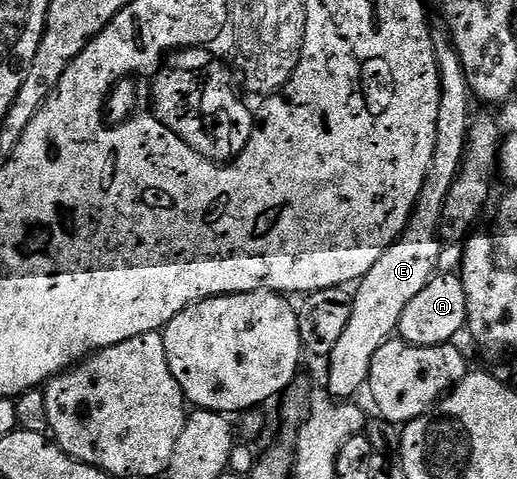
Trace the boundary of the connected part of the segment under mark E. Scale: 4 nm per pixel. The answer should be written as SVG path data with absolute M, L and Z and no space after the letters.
M437 29L433 33L432 43L436 49L440 73L438 132L434 144L434 156L430 160L422 192L412 209L406 228L396 242L390 244L390 248L382 252L382 256L378 256L378 264L374 264L374 268L370 268L370 272L366 272L366 276L360 279L352 294L350 324L346 324L346 332L342 332L338 344L334 344L332 351L326 355L328 362L326 389L337 400L356 398L355 394L367 383L370 360L374 360L374 352L378 352L378 348L382 348L382 344L397 333L406 304L410 304L410 300L414 300L414 296L418 296L418 292L426 288L426 284L438 270L436 261L440 258L441 235L438 233L440 217L444 211L446 196L456 183L460 163L464 160L468 124L474 116L474 109L472 110L474 95L468 86L468 77L462 68L462 60L447 29Z

